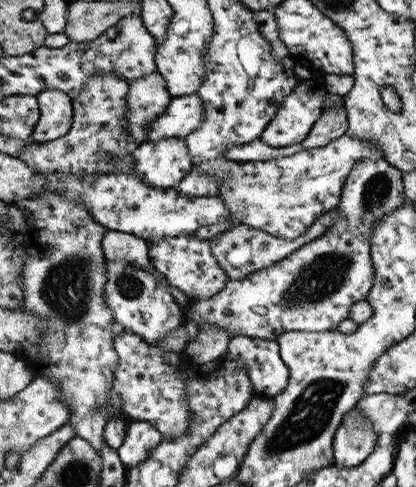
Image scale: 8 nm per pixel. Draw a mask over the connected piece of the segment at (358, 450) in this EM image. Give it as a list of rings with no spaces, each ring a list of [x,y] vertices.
[[[356,406],[335,434],[335,462],[340,468],[356,468],[375,452],[378,442],[375,427],[363,418],[363,412]]]

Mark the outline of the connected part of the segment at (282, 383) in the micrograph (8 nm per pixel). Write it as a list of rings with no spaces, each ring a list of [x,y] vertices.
[[[235,336],[226,354],[232,359],[242,359],[258,397],[275,398],[288,386],[290,367],[283,361],[277,340]]]

